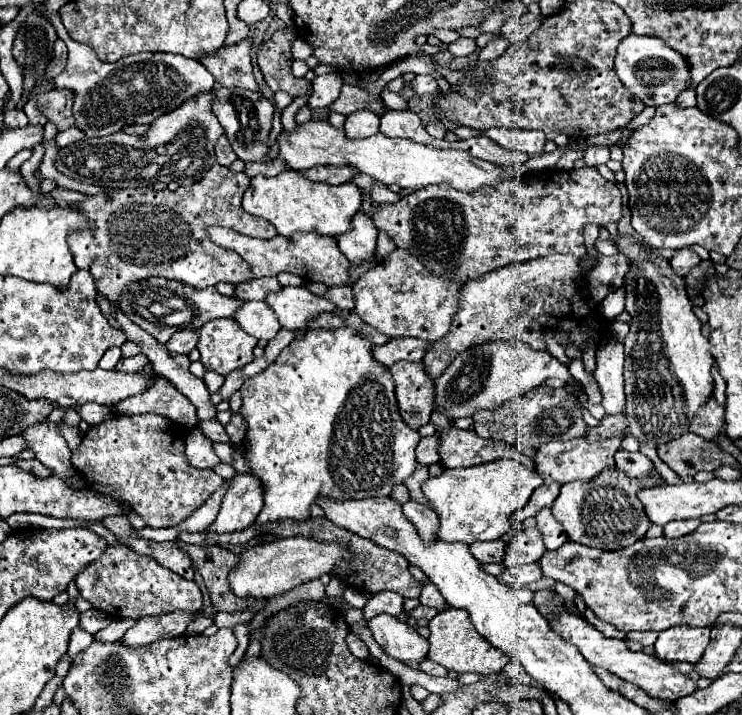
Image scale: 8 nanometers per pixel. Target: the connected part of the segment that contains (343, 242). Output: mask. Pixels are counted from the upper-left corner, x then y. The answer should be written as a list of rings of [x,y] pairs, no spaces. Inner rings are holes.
[[[359,211],[351,221],[351,225],[353,229],[349,233],[343,233],[341,237],[337,237],[341,253],[349,259],[351,265],[361,265],[375,259],[377,229],[373,221],[363,211]]]

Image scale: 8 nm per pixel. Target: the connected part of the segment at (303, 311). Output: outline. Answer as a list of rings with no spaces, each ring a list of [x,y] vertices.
[[[283,287],[279,293],[271,293],[267,297],[267,303],[275,309],[281,327],[285,329],[307,329],[309,321],[313,321],[321,313],[337,313],[337,305],[333,305],[329,299],[319,297],[311,293],[307,287]]]

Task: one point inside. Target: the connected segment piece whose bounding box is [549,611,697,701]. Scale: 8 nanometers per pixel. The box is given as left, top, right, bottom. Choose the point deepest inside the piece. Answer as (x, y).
(659, 680)

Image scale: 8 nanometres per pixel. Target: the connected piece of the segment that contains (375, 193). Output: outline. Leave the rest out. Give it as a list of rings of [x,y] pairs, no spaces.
[[[375,181],[373,184],[371,197],[377,203],[386,204],[396,203],[401,198],[399,194],[392,192],[385,184],[379,181]]]

